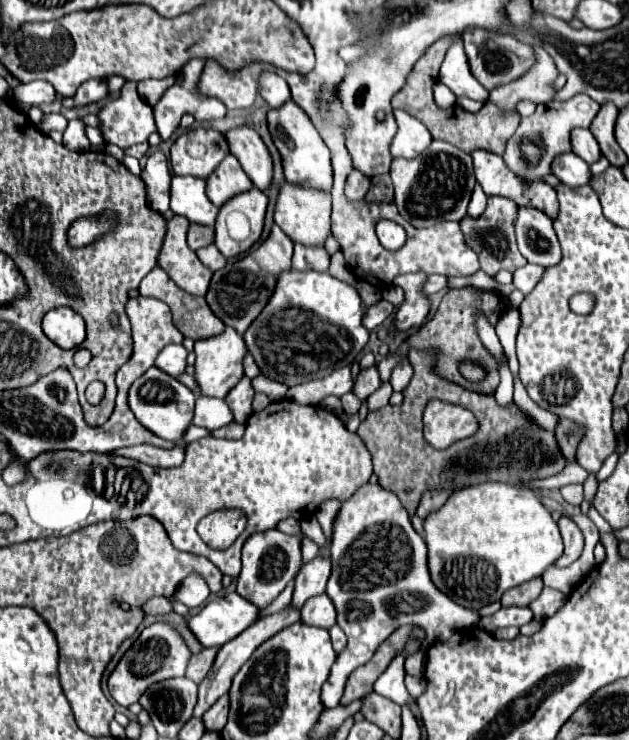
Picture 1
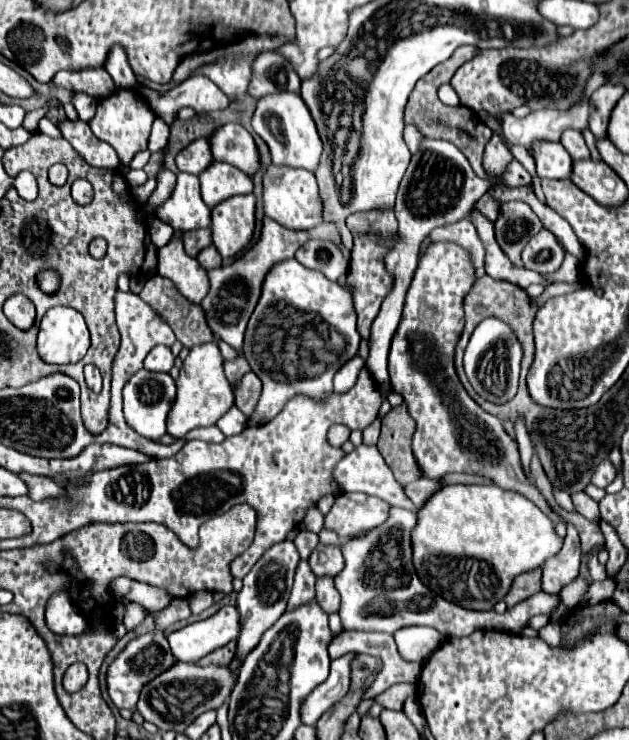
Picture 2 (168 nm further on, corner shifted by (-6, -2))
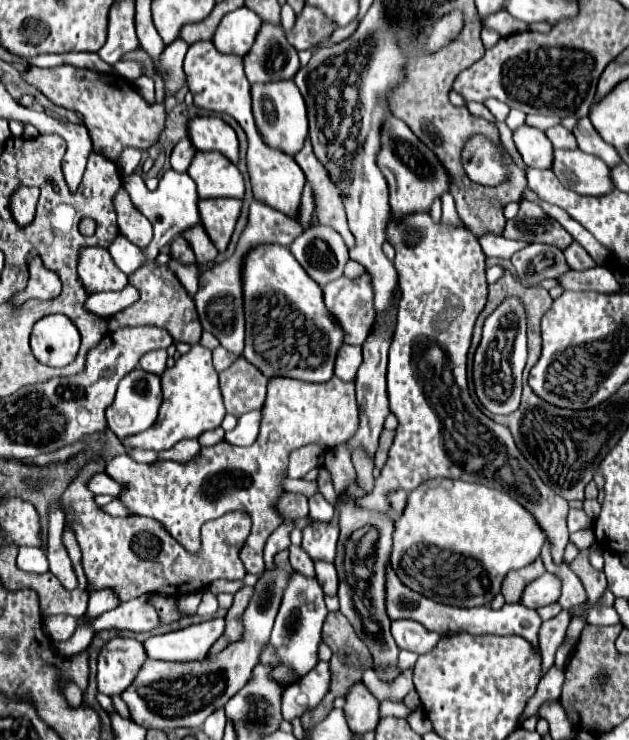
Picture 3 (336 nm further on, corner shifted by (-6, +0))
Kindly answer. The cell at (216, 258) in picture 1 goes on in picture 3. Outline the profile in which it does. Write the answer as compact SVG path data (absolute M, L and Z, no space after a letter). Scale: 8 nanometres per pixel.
M201 224L193 226L193 230L189 230L189 234L183 234L183 236L193 246L193 252L197 256L197 264L207 264L207 262L215 260L217 248L209 240L209 236L207 236L207 232L205 232L205 228Z

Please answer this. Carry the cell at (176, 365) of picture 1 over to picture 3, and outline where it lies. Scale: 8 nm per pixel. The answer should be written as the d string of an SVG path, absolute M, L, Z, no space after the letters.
M151 350L151 352L143 354L139 366L145 372L151 372L151 374L163 374L165 372L165 362L167 362L167 352L165 350Z

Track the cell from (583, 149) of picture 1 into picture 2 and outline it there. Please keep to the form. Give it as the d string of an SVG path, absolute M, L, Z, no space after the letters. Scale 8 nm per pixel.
M565 130L561 136L561 144L565 146L565 150L571 154L573 160L583 160L583 158L591 158L589 148L581 136L579 130Z

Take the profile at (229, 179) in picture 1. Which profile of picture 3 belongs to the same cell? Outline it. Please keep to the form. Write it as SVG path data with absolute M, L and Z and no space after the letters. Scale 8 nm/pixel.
M197 152L187 172L197 184L199 198L243 198L245 194L243 174L217 152Z

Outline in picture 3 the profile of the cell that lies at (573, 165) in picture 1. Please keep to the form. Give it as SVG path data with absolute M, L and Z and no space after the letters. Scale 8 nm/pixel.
M521 126L513 132L513 140L529 168L549 170L553 166L553 144L545 138L545 132L531 126Z

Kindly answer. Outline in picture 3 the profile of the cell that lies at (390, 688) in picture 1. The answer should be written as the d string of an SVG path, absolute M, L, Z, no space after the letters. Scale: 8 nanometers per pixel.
M415 620L391 622L391 634L399 648L405 648L405 650L411 650L417 654L427 654L441 640L439 634L427 630L425 626L421 626Z

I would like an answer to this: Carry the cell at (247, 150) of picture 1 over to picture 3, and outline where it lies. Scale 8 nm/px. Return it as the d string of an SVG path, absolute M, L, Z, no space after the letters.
M217 116L193 118L193 122L189 122L189 138L197 150L217 150L233 164L239 162L239 138L235 130Z

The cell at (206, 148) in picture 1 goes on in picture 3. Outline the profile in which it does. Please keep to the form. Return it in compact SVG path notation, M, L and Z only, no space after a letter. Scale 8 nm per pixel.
M185 140L185 142L179 142L175 148L173 148L173 152L171 152L171 166L173 166L173 170L177 170L177 172L187 172L187 168L189 168L189 164L191 164L191 160L193 160L193 156L195 156L195 146L189 142L189 140Z

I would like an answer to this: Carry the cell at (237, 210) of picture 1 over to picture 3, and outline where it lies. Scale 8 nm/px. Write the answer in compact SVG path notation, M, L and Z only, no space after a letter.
M215 198L215 200L199 202L201 224L219 252L227 250L227 244L233 236L235 224L241 214L241 206L243 206L243 200L239 198Z

